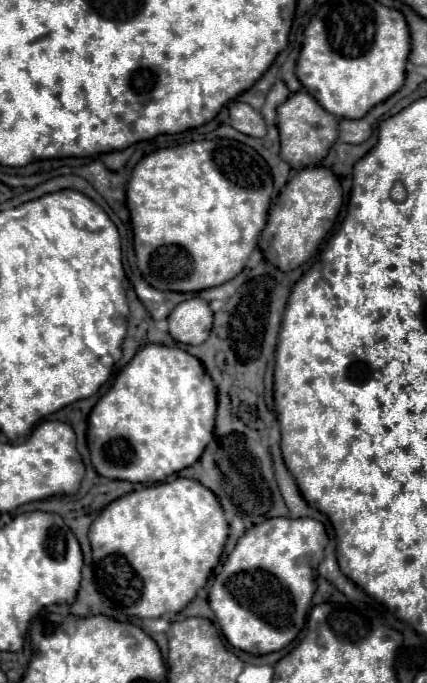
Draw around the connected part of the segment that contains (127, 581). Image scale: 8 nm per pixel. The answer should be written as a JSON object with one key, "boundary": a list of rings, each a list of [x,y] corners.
{"boundary":[[[174,479],[145,485],[102,509],[90,527],[94,581],[104,603],[126,617],[154,619],[166,613],[180,613],[206,585],[220,563],[229,534],[229,523],[216,495],[194,479]]]}

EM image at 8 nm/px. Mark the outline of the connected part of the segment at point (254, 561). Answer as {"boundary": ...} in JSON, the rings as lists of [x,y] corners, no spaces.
{"boundary":[[[310,517],[266,519],[264,523],[254,525],[244,533],[244,537],[234,547],[234,551],[228,555],[222,573],[216,575],[208,593],[208,601],[212,611],[216,613],[218,625],[222,627],[222,633],[232,647],[254,655],[266,655],[284,649],[302,631],[306,623],[310,599],[316,591],[316,583],[314,583],[316,567],[324,558],[327,543],[328,535],[324,525]]]}

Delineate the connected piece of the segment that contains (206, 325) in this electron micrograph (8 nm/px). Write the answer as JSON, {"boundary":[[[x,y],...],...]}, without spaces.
{"boundary":[[[194,297],[174,307],[174,311],[168,315],[168,323],[170,323],[168,331],[172,339],[176,339],[178,343],[200,345],[208,339],[212,321],[214,315],[210,305],[204,299]]]}

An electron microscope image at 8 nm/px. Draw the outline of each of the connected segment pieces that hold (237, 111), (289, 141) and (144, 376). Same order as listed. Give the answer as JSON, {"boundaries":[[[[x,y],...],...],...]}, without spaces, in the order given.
{"boundaries":[[[[234,101],[230,103],[230,119],[232,127],[250,137],[266,137],[266,123],[258,111],[254,111],[248,103]]],[[[292,93],[278,107],[278,131],[280,131],[280,157],[290,163],[292,169],[304,169],[310,165],[318,165],[334,145],[338,137],[338,117],[324,111],[318,101],[306,93]]],[[[144,345],[88,417],[92,465],[108,479],[166,481],[200,459],[214,435],[216,407],[216,385],[196,357],[178,347]]]]}

